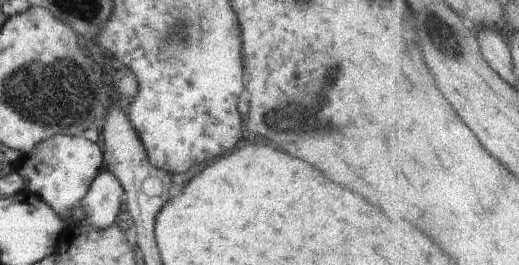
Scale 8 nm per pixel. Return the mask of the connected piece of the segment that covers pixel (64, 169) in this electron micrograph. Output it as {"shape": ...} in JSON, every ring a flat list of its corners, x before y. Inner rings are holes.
{"shape":[[58,135,44,140,40,144,36,144,30,152,24,154,24,158,21,160,20,170,17,170,17,173,27,181,27,189,32,194,38,196,42,202,48,204,62,222,71,223,73,219,70,216,70,212,86,196,90,184,92,184,92,181,98,176,98,172,104,166,103,153,96,143,86,139,84,136]]}

